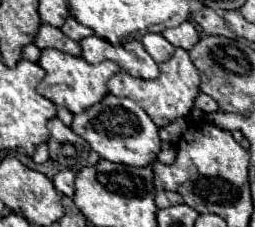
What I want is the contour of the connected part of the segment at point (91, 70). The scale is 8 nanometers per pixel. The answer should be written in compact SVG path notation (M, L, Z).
M43 50L41 52L41 60L39 66L45 70L45 78L41 80L41 84L37 86L37 92L41 96L45 96L47 100L51 100L57 106L65 106L69 108L73 114L83 114L87 108L91 108L93 104L101 102L101 98L105 98L109 94L107 90L107 80L119 72L119 66L115 62L101 62L101 64L89 64L83 58L75 58L69 54L63 54L59 50Z

